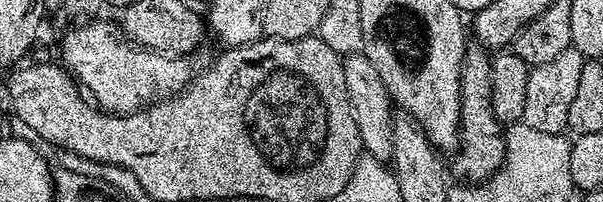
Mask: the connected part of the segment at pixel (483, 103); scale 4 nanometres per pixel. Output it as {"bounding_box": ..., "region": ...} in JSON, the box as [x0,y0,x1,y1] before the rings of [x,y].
{"bounding_box":[452,48,505,184],"region":[[[469,48],[461,61],[461,136],[452,155],[453,170],[458,179],[469,184],[481,183],[501,166],[505,158],[505,139],[502,123],[498,122],[491,108],[491,80],[489,79],[490,55],[481,48]]]}

